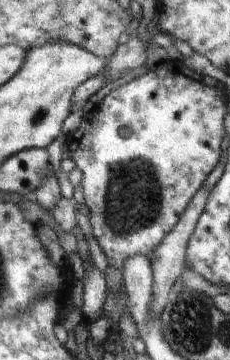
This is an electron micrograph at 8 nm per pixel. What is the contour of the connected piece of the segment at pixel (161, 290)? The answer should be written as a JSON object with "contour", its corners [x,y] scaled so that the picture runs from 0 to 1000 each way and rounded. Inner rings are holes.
{"contour":[[[874,519],[843,547],[822,558],[800,592],[783,600],[770,622],[743,636],[743,644],[726,647],[726,656],[709,664],[709,672],[687,683],[674,697],[674,717],[657,728],[665,806],[670,806],[670,842],[678,844],[678,864],[700,872],[713,850],[730,842],[743,794],[787,758],[813,744],[804,728],[809,689],[848,639],[861,606],[883,594],[887,572],[896,569],[904,544],[913,542],[909,519]]]}

